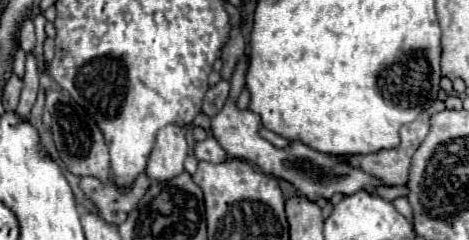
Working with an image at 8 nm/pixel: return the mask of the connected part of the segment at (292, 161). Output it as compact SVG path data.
M240 57L238 67L232 75L232 91L228 95L226 105L222 107L222 111L212 119L212 131L214 137L220 141L220 145L226 149L226 153L234 159L242 159L242 161L250 161L254 165L258 165L262 171L266 171L268 175L274 175L278 179L286 179L288 183L292 183L304 197L308 197L310 201L318 201L320 197L330 199L334 193L342 193L342 195L354 195L358 191L368 191L370 195L376 195L376 189L380 185L384 185L380 179L372 177L370 173L362 171L360 167L352 167L348 163L348 157L340 157L340 155L326 155L320 153L300 141L290 141L286 147L274 147L272 143L268 143L266 139L260 137L260 127L262 127L262 119L252 113L252 111L240 111L236 107L236 99L240 95L240 91L244 89L244 75L246 75L246 67L248 67L248 57Z

